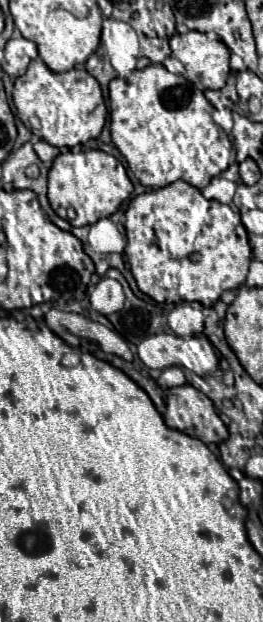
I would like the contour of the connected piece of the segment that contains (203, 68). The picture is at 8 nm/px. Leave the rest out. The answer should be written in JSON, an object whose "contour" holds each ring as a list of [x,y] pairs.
{"contour":[[[201,32],[175,34],[169,40],[173,58],[185,68],[185,78],[209,90],[225,86],[229,76],[229,50],[221,40],[211,40]]]}

